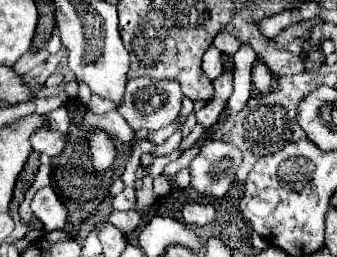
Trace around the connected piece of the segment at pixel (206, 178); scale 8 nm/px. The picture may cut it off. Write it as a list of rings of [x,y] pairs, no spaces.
[[[209,140],[191,162],[191,186],[199,194],[223,198],[231,188],[241,162],[243,152],[237,146],[223,140]]]

